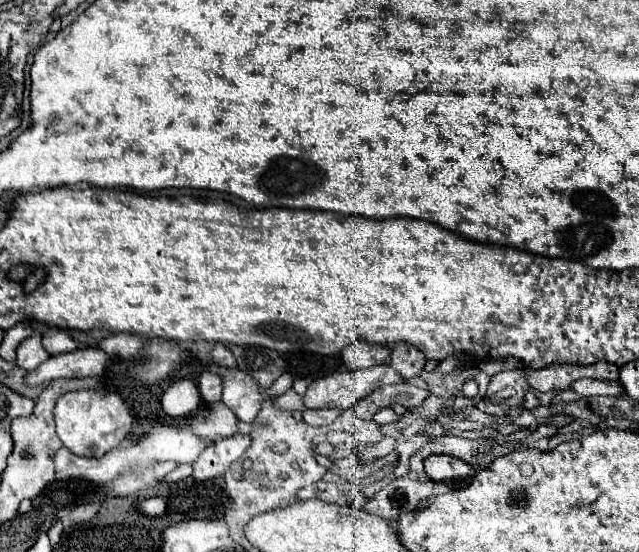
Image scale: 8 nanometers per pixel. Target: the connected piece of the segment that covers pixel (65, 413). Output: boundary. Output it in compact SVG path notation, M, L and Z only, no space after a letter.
M75 390L67 392L57 400L55 406L55 424L57 436L63 446L69 448L77 456L95 456L101 458L109 450L117 448L121 440L129 434L133 416L123 402L123 398L115 392L99 392L99 390Z

